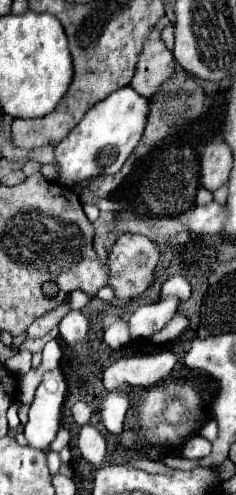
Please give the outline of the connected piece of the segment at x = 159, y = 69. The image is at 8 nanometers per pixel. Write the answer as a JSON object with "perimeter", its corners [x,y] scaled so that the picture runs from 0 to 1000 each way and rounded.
{"perimeter":[[[653,53],[619,73],[619,89],[602,97],[593,121],[576,129],[576,149],[551,174],[602,194],[644,194],[669,182],[669,174],[720,158],[737,137],[746,121]]]}

